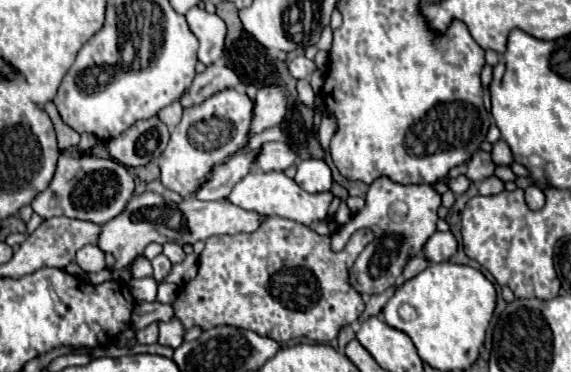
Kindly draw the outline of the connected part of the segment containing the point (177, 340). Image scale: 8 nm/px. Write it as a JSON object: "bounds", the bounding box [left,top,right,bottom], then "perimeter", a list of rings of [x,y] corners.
{"bounds":[158,317,184,349],"perimeter":[[[176,317],[168,323],[160,323],[160,337],[158,337],[160,345],[168,345],[176,349],[182,345],[182,337],[184,337],[184,327]]]}

